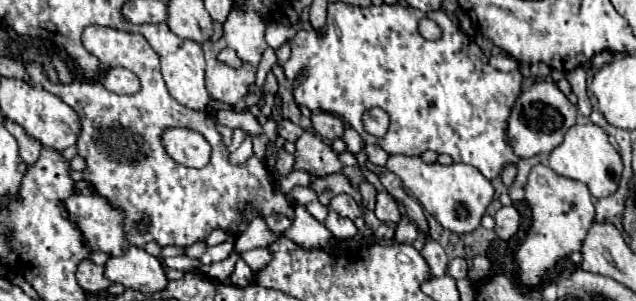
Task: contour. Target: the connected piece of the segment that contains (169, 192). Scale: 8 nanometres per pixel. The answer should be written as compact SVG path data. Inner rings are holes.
M88 26L82 42L94 56L106 62L106 66L124 66L132 70L140 78L142 90L132 96L118 96L108 92L96 80L74 80L68 86L52 84L36 62L26 64L26 70L34 84L40 84L44 90L64 98L64 102L76 110L80 118L80 136L76 148L86 160L86 170L82 172L84 180L94 186L96 194L106 198L124 214L124 232L128 244L146 246L148 242L156 242L160 248L184 248L204 240L216 228L238 236L252 220L252 210L258 210L262 216L282 214L294 220L292 202L286 198L286 194L276 190L274 178L266 168L264 154L268 138L264 134L252 138L254 156L244 168L230 164L228 154L234 152L244 140L240 130L232 132L232 144L230 148L224 148L216 122L208 116L208 112L190 110L174 100L166 90L158 54L142 34L120 34L116 28ZM164 128L188 128L200 132L212 146L210 162L200 170L184 168L182 164L174 162L162 146ZM144 218L148 218L150 228L146 234L140 234L136 230L136 222Z

